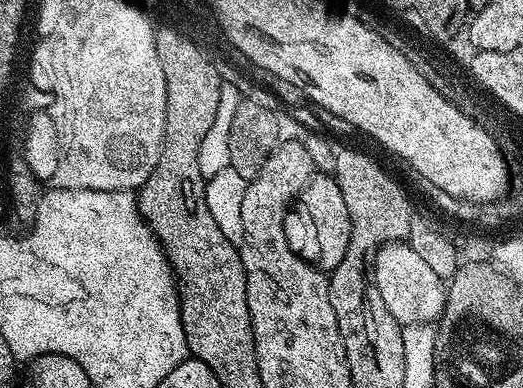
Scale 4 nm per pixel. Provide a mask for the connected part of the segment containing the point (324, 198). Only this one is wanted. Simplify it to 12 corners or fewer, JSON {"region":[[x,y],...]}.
{"region":[[333,175],[310,177],[284,234],[291,250],[329,274],[352,222]]}

